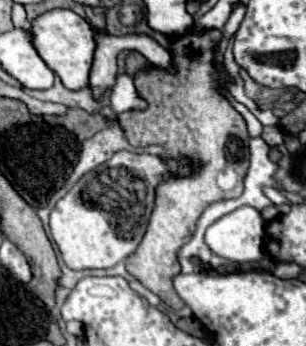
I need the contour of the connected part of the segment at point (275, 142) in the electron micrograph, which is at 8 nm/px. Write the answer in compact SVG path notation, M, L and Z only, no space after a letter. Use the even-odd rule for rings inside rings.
M264 127L264 131L262 131L262 139L270 145L270 147L278 147L278 145L282 145L282 133L280 133L280 129L278 127Z

